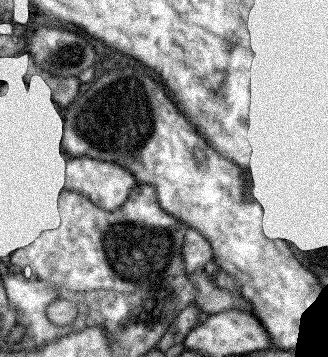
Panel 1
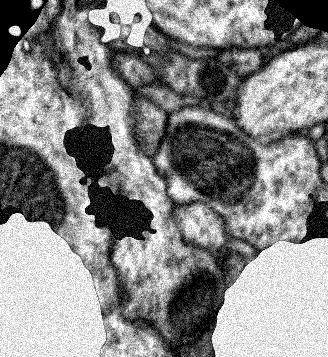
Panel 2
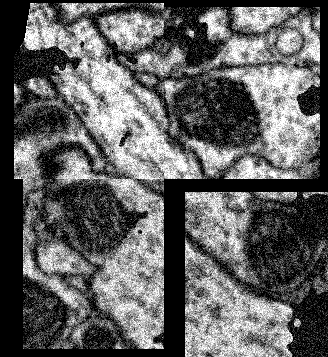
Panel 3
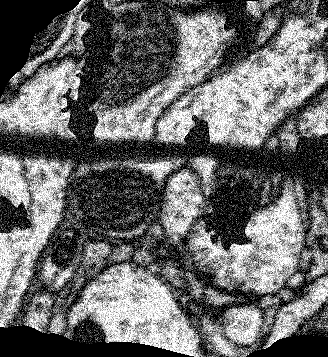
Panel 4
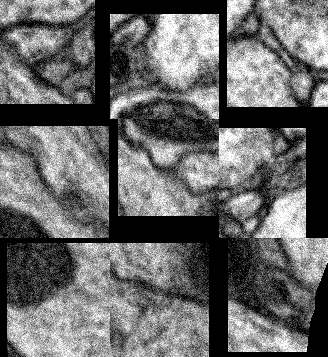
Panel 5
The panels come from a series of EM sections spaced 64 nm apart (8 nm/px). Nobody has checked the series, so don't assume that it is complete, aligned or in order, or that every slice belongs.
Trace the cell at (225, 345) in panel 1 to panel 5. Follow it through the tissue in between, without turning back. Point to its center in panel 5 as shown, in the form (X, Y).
(34, 44)

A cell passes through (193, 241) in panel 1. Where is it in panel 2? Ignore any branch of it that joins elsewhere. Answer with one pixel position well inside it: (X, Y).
(149, 117)

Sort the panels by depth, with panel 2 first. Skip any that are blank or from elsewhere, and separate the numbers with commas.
2, 5, 4, 3, 1

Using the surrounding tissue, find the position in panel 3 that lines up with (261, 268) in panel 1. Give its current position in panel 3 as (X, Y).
(109, 96)

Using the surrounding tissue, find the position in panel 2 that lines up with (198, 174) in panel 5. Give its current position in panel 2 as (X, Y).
(197, 226)

